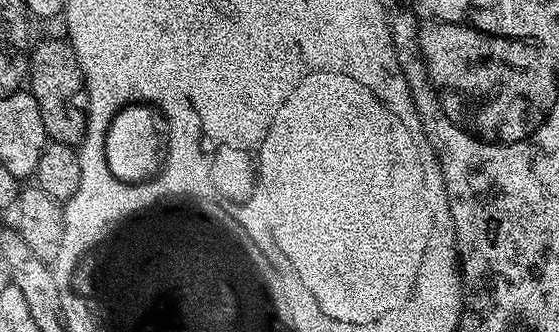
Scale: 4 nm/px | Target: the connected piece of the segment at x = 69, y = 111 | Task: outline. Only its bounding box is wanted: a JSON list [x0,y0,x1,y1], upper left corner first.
[27,39,85,145]

